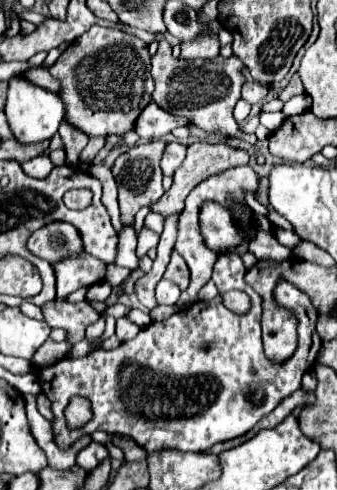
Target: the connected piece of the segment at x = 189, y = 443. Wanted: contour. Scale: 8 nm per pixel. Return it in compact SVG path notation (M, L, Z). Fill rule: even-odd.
M234 253L221 254L214 264L212 280L218 286L218 292L224 294L232 288L242 288L252 298L252 308L244 316L236 316L230 310L224 308L222 298L206 302L206 304L192 304L184 310L178 310L170 318L162 322L152 322L146 328L140 330L140 334L134 340L122 342L114 350L96 350L84 358L64 358L54 366L48 366L40 370L40 382L42 390L52 400L52 412L54 412L54 434L60 448L68 448L74 440L80 436L86 436L94 430L104 430L108 434L122 434L132 438L136 444L146 448L146 452L154 452L158 448L178 448L184 452L206 452L218 442L226 442L238 436L244 436L248 430L256 426L260 418L270 414L280 400L290 396L300 388L302 374L312 366L314 356L320 350L320 338L316 334L316 318L318 312L314 310L308 294L298 290L294 284L282 280L278 282L274 296L280 298L280 302L288 302L288 306L296 312L300 320L300 340L294 356L288 360L274 364L268 360L264 353L261 332L262 297L254 292L244 279L246 268L239 255ZM72 396L82 396L90 400L92 418L88 424L84 424L78 430L72 430L66 426L64 410Z

